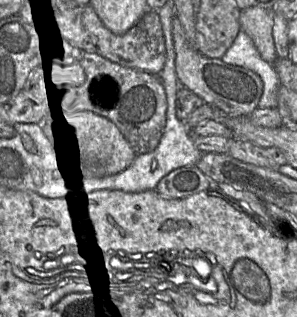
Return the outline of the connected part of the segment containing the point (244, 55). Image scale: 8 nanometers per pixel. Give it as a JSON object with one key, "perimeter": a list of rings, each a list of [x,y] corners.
{"perimeter":[[[239,31],[233,44],[221,60],[227,64],[251,70],[261,78],[263,89],[257,108],[264,109],[277,106],[277,93],[281,86],[278,76],[272,63],[262,59],[252,39],[244,31]]]}

